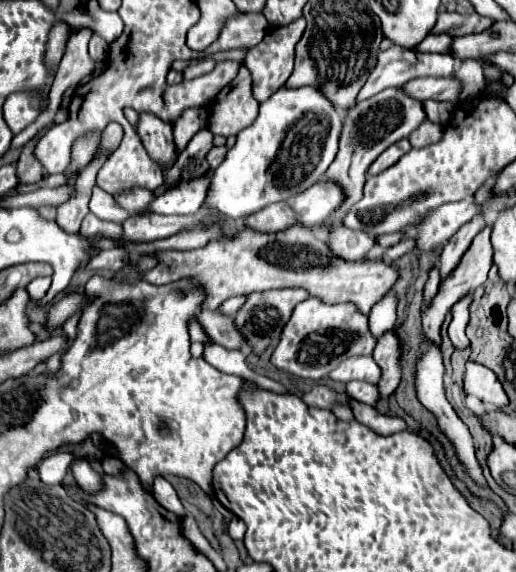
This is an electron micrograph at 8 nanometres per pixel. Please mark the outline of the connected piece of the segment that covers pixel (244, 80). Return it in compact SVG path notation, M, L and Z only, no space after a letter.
M241 66L237 78L225 96L217 96L209 130L219 136L233 136L253 124L259 114L259 102L251 96L251 74Z

